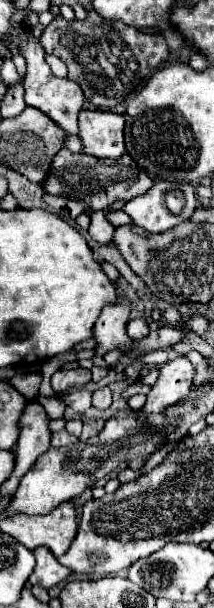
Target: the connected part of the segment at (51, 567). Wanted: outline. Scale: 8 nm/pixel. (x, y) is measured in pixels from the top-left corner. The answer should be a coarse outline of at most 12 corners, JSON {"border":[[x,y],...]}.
{"border":[[46,546],[34,548],[36,568],[28,584],[46,590],[72,572]]}

